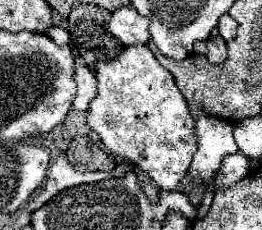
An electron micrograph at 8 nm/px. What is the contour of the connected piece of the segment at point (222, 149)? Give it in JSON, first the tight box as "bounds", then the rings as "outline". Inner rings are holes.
{"bounds":[179,111,239,195],"outline":[[[201,111],[193,117],[193,127],[199,147],[187,175],[179,183],[179,191],[185,195],[207,185],[221,167],[223,157],[239,151],[233,137],[233,125],[229,121]]]}

